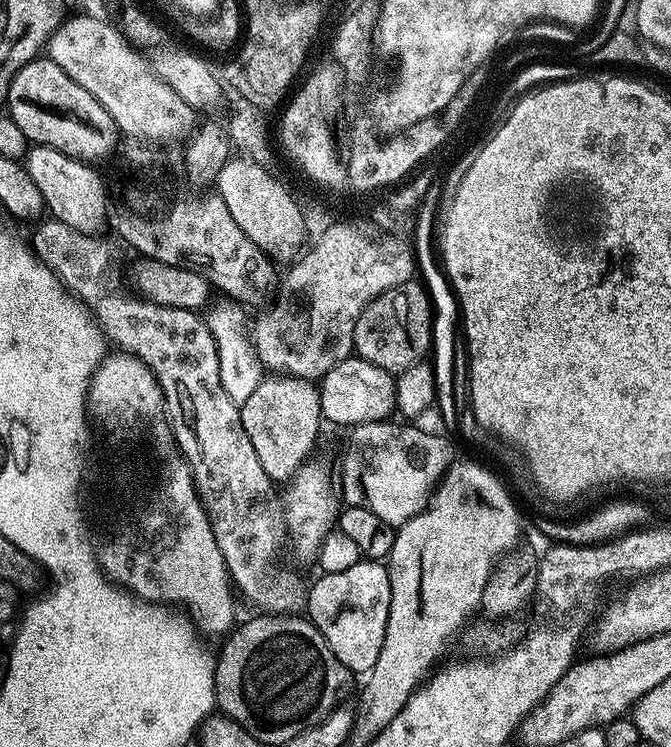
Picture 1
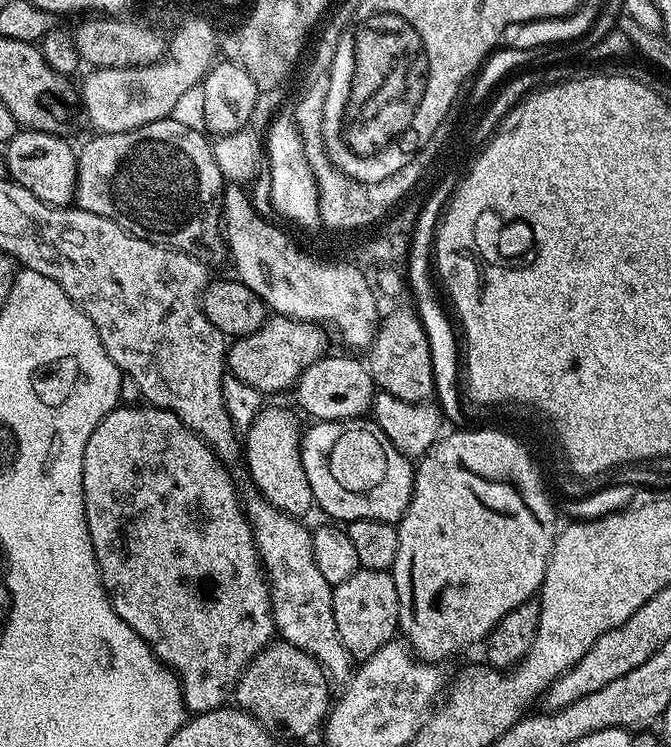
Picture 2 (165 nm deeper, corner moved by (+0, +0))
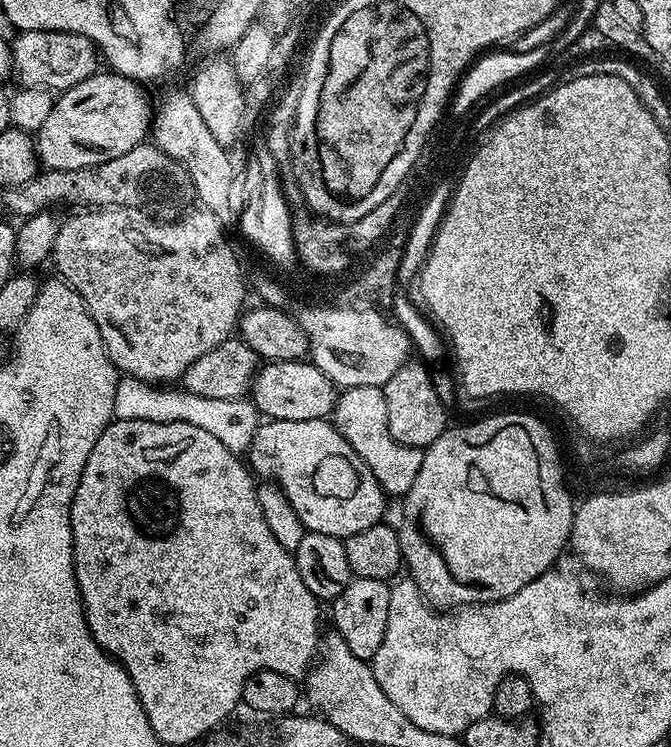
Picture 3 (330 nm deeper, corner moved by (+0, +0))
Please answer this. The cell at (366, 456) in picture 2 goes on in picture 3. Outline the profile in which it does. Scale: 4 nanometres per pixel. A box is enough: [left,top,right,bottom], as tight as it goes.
[246,419,386,538]

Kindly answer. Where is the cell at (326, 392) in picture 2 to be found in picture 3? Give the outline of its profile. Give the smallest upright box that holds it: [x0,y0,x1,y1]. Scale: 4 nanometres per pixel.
[250,358,338,420]

